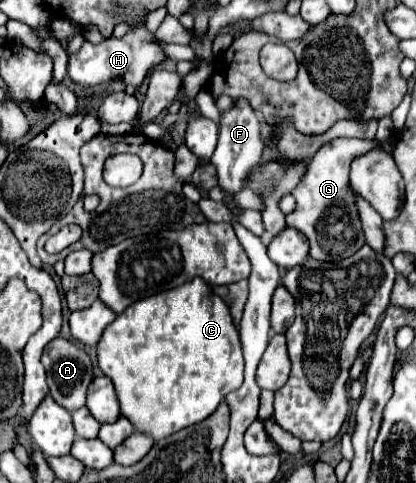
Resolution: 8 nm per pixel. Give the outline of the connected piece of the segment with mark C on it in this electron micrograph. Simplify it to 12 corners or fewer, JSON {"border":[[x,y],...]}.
{"border":[[203,279],[107,325],[97,363],[163,439],[243,383],[239,331]]}

